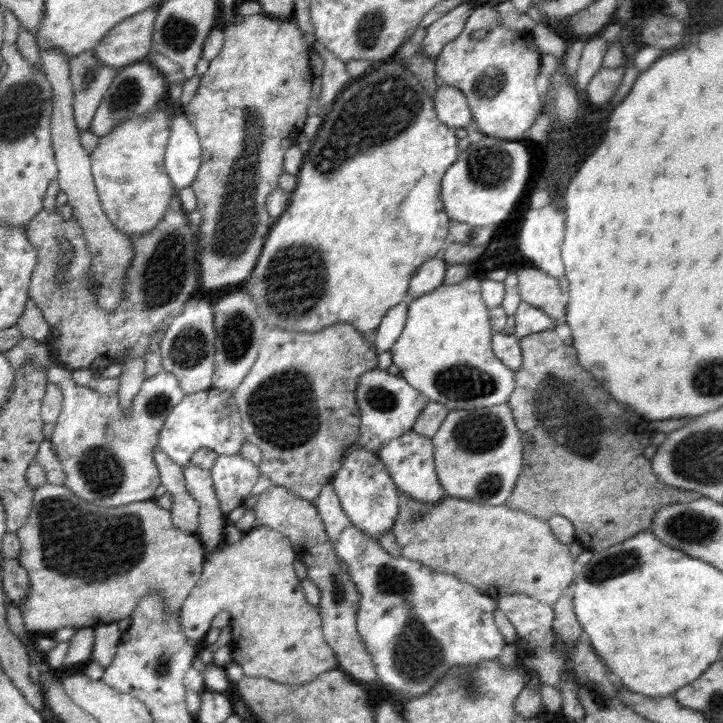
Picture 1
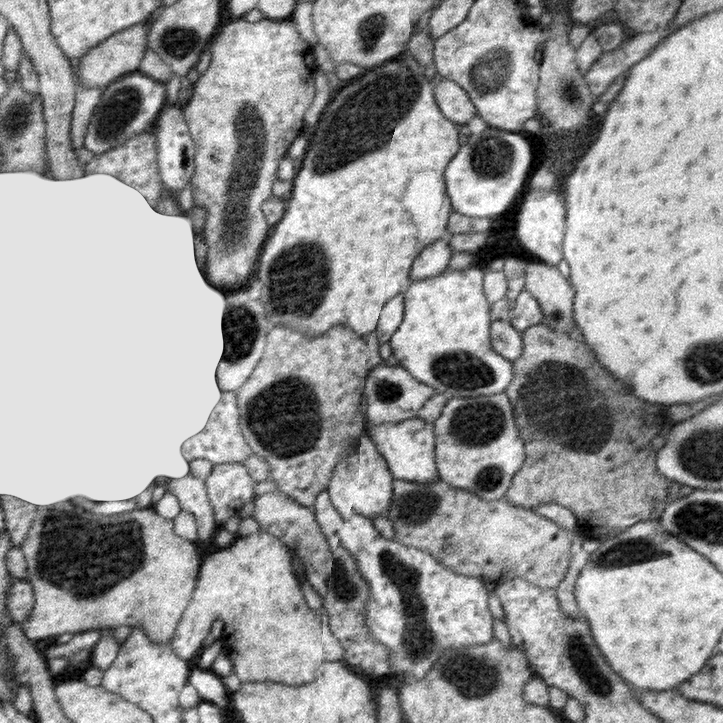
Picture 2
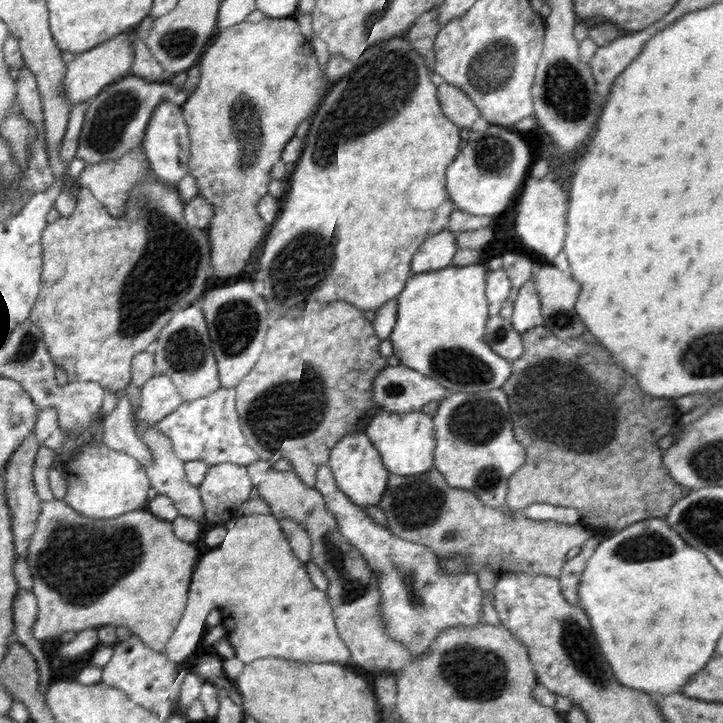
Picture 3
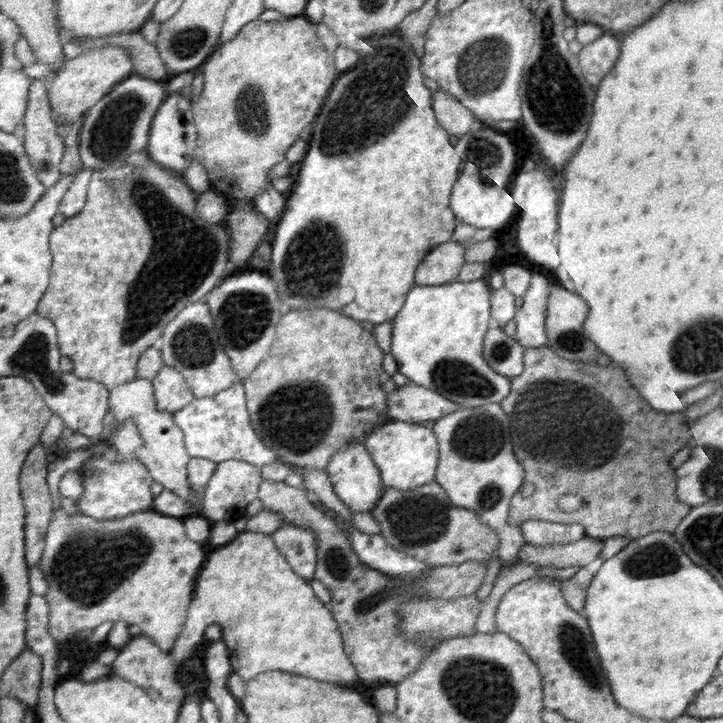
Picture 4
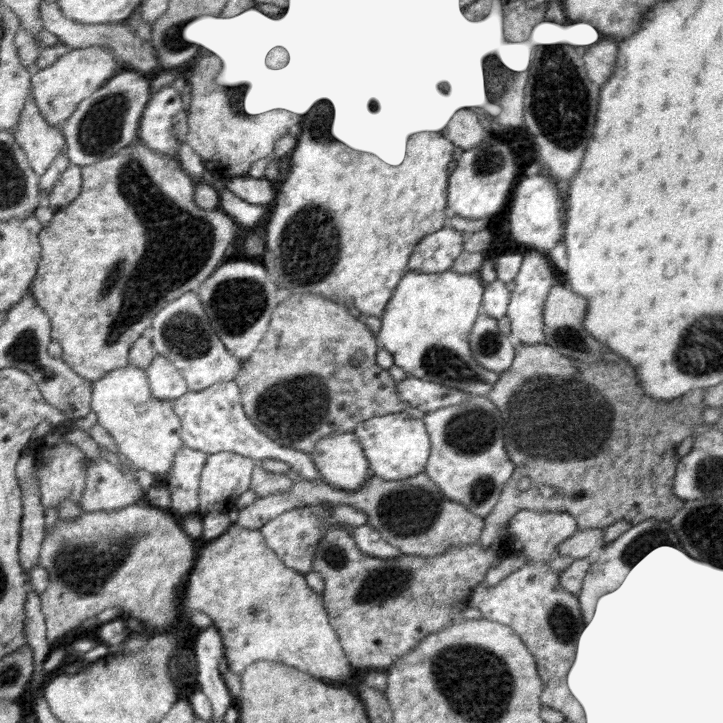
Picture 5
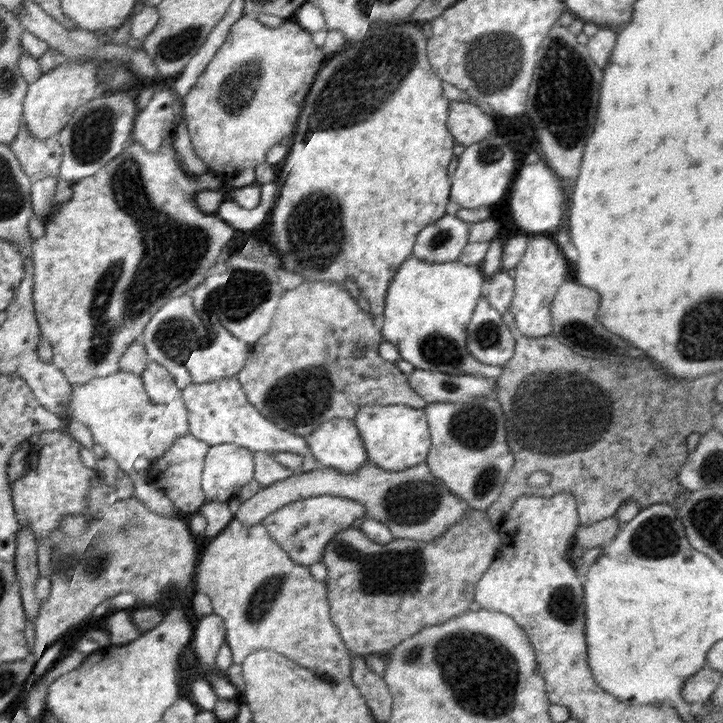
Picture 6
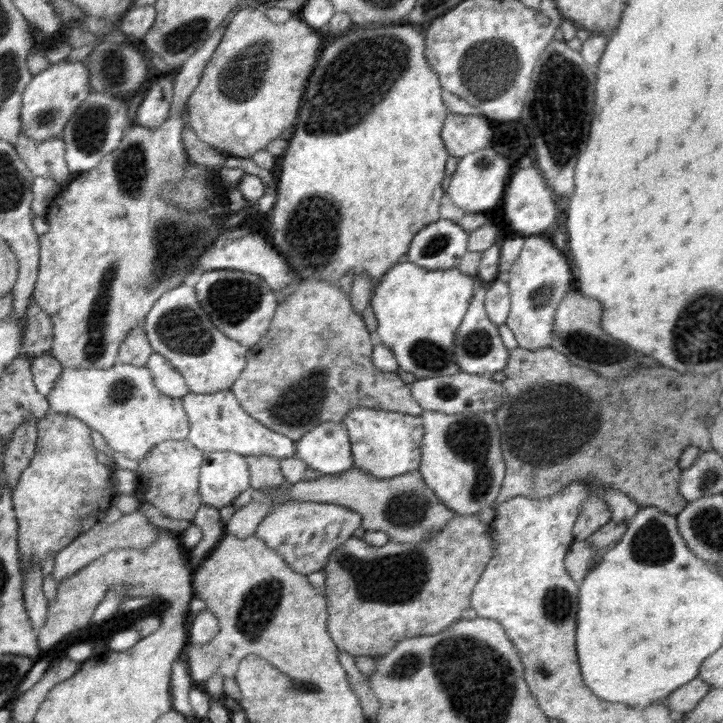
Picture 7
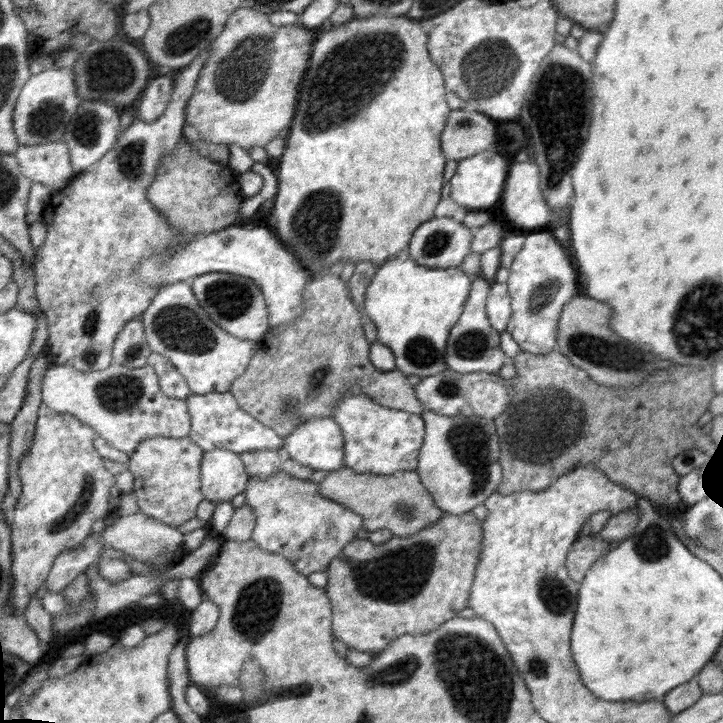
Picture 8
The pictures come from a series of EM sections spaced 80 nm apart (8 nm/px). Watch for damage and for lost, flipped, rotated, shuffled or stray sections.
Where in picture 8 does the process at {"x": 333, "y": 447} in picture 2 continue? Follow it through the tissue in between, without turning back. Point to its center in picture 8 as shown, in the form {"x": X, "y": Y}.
{"x": 297, "y": 375}

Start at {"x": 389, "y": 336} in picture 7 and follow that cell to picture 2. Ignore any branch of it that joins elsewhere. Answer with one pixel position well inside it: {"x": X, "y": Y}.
{"x": 444, "y": 338}

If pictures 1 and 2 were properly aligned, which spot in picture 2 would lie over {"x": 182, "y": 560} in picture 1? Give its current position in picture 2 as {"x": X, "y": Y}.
{"x": 181, "y": 568}

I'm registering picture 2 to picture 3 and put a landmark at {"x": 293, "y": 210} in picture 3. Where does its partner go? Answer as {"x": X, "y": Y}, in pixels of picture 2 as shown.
{"x": 295, "y": 209}

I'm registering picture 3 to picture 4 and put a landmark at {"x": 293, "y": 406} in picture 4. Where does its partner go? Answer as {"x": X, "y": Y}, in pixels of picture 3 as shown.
{"x": 284, "y": 407}

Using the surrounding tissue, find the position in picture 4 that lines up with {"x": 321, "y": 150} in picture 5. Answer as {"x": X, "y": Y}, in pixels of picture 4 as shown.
{"x": 327, "y": 158}

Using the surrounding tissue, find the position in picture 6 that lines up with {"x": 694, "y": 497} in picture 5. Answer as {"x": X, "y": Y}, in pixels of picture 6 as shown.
{"x": 698, "y": 489}

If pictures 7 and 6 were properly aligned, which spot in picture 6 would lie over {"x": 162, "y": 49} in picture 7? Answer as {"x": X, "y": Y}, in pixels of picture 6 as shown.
{"x": 158, "y": 57}

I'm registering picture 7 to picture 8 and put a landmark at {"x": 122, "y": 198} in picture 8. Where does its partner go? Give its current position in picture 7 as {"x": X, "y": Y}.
{"x": 122, "y": 198}

